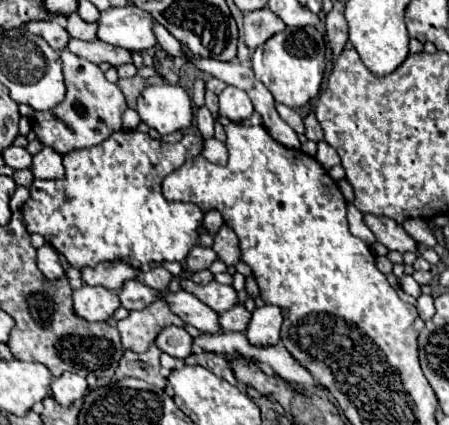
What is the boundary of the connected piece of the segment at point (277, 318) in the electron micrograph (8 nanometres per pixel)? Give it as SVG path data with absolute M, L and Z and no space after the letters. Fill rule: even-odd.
M275 306L255 308L251 320L247 324L245 336L253 346L275 346L279 344L279 328L283 322L283 314Z

